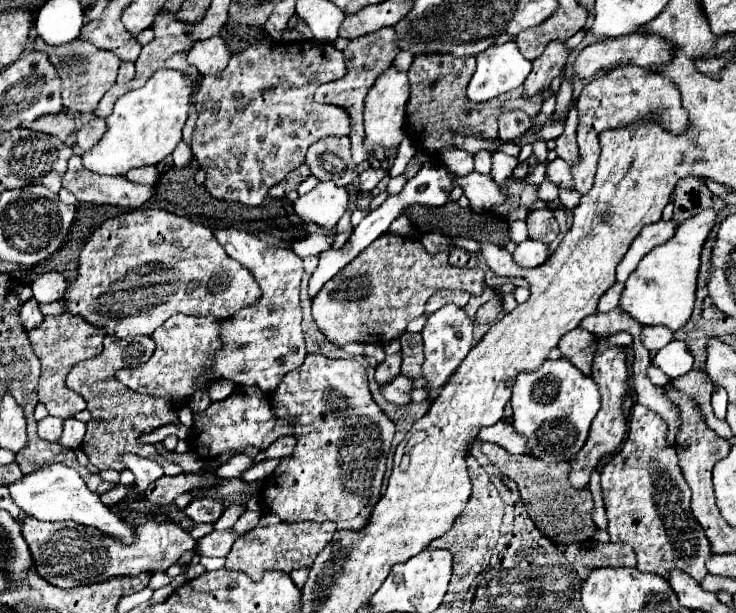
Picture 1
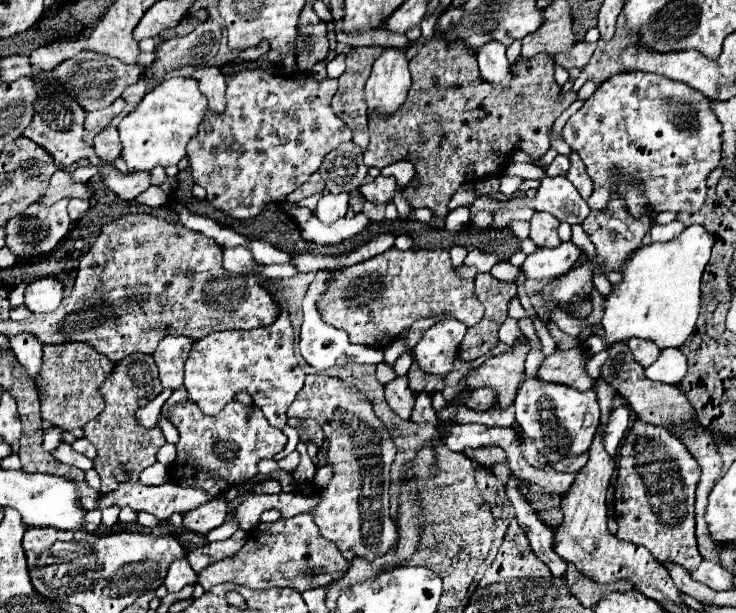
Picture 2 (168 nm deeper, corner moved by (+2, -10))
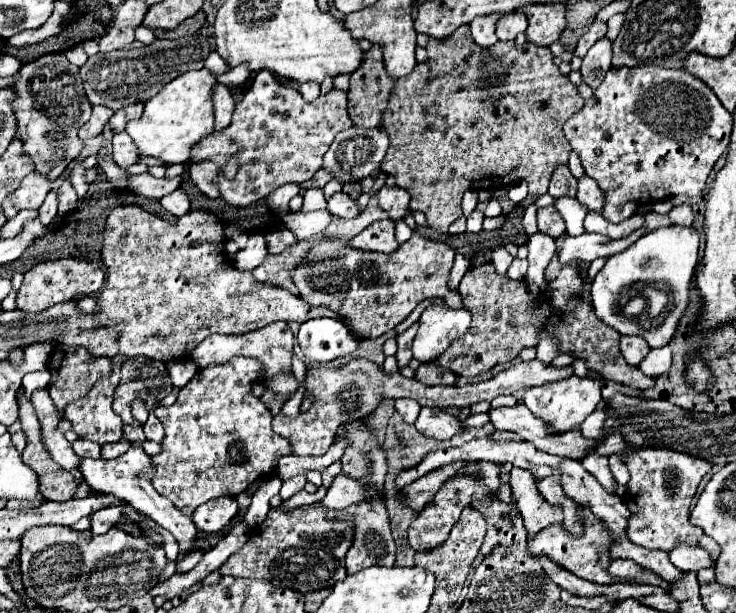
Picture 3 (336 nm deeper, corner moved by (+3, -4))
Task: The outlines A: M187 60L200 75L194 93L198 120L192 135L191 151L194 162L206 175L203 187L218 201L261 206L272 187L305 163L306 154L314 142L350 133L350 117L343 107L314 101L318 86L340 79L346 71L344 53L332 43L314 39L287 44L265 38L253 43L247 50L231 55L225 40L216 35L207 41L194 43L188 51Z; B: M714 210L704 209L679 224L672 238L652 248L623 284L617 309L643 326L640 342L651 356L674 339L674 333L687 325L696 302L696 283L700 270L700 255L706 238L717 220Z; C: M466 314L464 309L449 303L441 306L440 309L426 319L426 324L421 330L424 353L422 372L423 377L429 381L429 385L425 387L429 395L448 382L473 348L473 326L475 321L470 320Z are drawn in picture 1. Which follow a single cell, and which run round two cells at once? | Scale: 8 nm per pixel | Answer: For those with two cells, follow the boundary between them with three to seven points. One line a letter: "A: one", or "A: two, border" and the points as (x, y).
A: two, border (231, 55), (223, 69), (215, 74), (200, 77)
B: two, border (643, 327), (645, 325), (661, 324), (665, 325), (673, 333)
C: one

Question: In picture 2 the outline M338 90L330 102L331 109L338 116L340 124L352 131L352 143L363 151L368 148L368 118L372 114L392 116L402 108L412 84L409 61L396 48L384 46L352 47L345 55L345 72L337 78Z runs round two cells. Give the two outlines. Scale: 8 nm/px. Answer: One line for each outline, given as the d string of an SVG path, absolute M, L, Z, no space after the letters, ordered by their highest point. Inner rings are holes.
M384 46L352 47L351 52L345 55L345 72L341 73L340 77L337 78L338 90L336 90L333 100L330 102L331 109L338 116L340 124L348 126L352 131L352 143L363 151L367 150L369 145L369 117L367 115L366 101L364 100L364 88L368 77L370 77L372 66L386 49Z
M387 48L372 66L364 88L367 115L392 116L402 108L412 84L409 61L396 48Z

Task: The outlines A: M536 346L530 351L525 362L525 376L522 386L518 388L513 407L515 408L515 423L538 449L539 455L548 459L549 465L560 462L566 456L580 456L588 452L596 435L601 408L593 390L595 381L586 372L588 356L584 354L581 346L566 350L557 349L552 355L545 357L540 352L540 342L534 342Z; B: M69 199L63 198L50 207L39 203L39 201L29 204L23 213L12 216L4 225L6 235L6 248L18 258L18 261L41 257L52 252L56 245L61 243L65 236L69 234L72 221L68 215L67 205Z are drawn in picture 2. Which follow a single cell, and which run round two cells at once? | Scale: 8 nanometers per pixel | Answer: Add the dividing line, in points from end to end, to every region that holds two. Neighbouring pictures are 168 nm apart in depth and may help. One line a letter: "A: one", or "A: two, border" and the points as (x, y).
A: two, border (545, 357), (537, 370), (537, 375), (541, 379), (562, 383), (581, 390), (592, 389)
B: one

